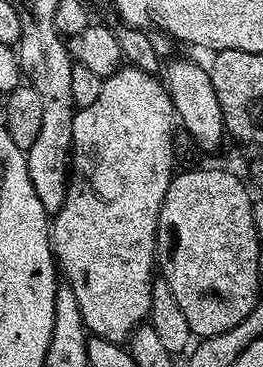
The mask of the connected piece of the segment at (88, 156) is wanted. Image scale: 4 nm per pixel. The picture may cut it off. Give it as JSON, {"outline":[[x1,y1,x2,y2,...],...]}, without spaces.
{"outline":[[121,67,113,75,103,78,101,95,89,107,78,110,73,119,73,133,69,156,69,176,62,209,53,215,51,226,51,252,55,254,58,268,65,283,73,291,77,299,77,307,83,316,83,324,96,337,104,337,110,341,126,342,131,334,148,320,151,312,151,287,157,277,157,254,155,251,155,228,159,222,161,203,165,199,165,191,169,187,176,168,175,152,171,144,177,128,175,108,171,97,167,94,166,84,159,77,149,75,134,67]]}

